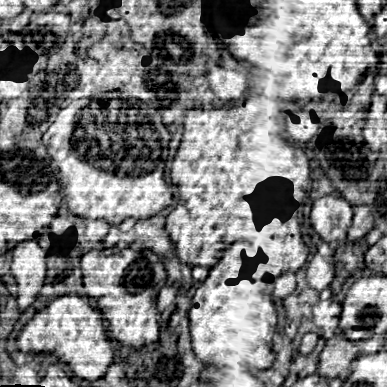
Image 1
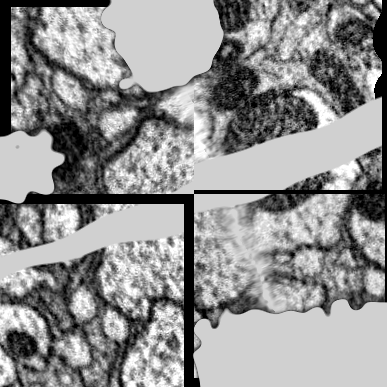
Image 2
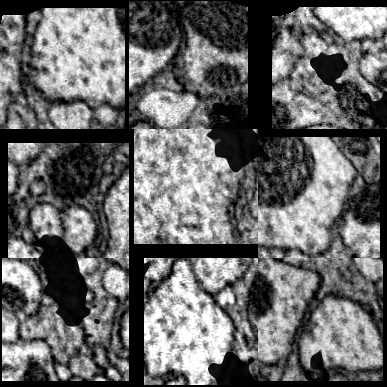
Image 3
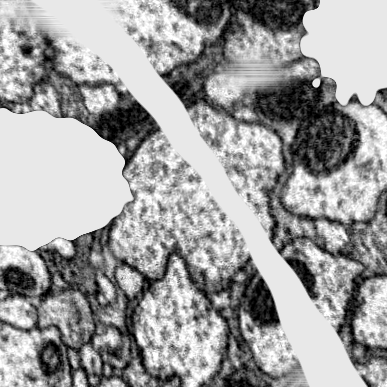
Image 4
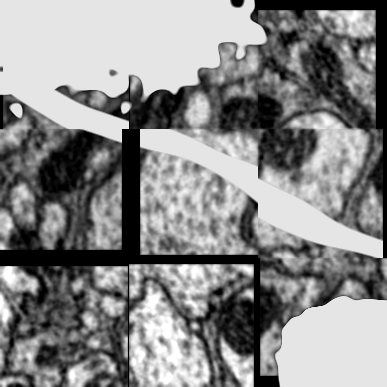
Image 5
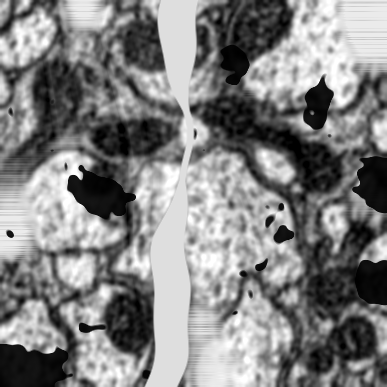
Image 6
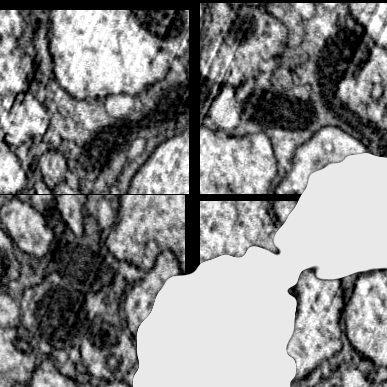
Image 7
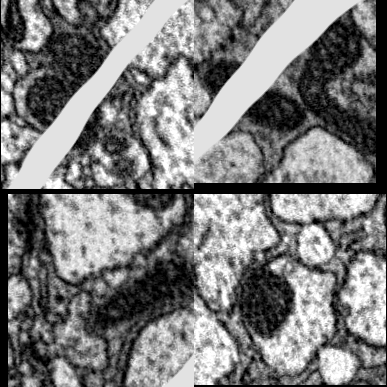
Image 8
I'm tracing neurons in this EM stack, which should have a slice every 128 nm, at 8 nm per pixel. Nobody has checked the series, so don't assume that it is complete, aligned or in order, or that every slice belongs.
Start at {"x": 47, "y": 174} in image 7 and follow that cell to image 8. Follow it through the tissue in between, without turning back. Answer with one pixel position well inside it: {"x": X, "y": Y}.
{"x": 42, "y": 330}

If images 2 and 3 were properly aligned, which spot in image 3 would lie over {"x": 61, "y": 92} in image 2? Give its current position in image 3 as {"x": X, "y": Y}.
{"x": 53, "y": 117}

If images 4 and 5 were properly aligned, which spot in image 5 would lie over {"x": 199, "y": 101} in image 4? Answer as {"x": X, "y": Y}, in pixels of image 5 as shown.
{"x": 165, "y": 124}

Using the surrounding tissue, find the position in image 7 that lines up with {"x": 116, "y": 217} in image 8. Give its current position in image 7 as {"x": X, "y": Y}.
{"x": 120, "y": 41}

